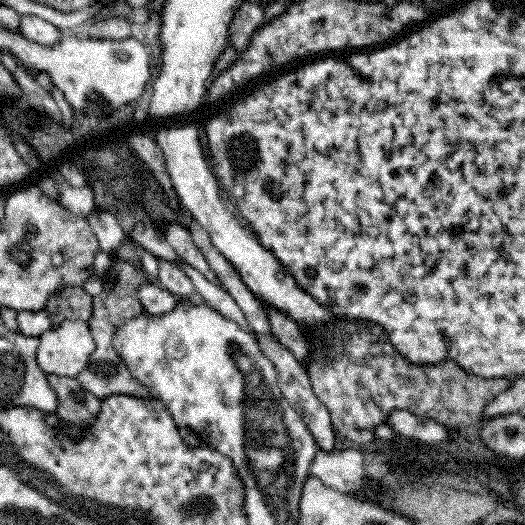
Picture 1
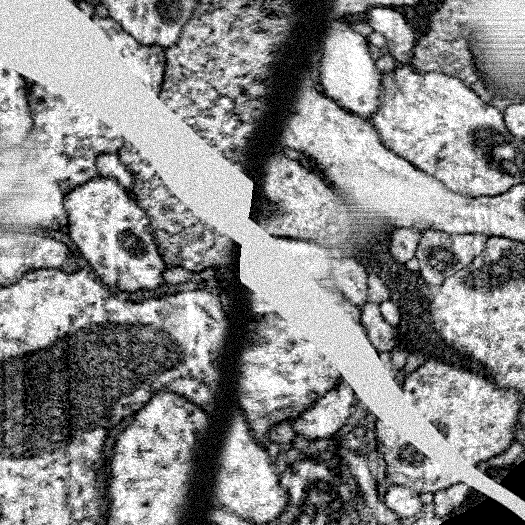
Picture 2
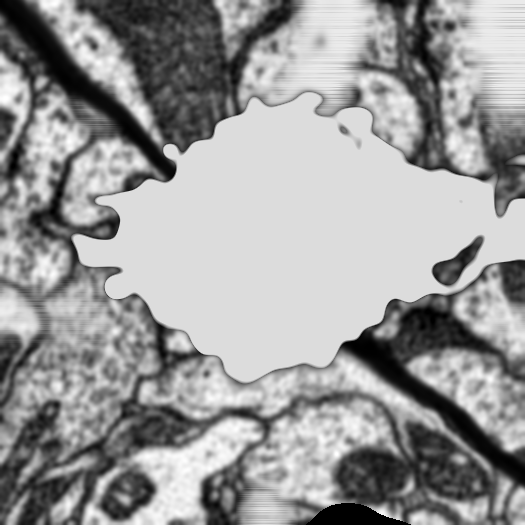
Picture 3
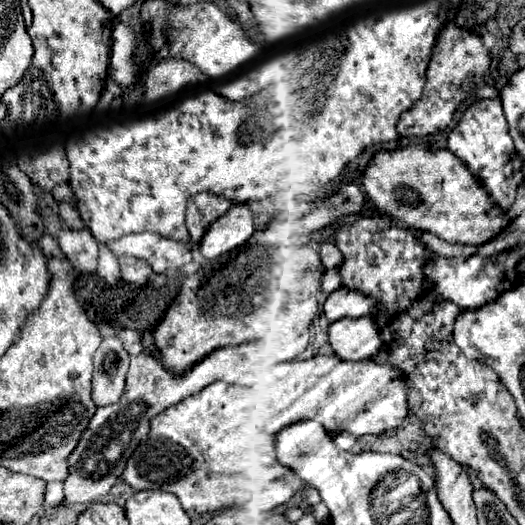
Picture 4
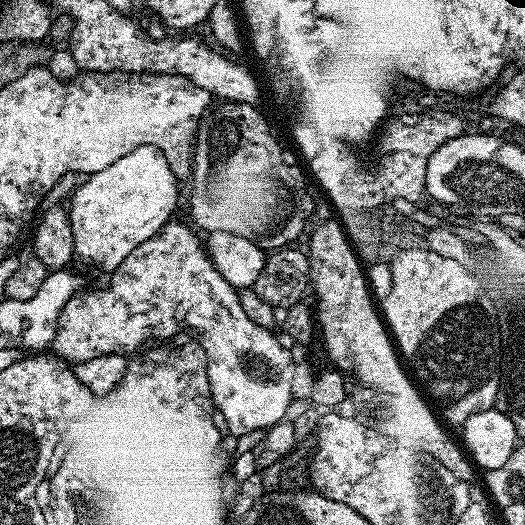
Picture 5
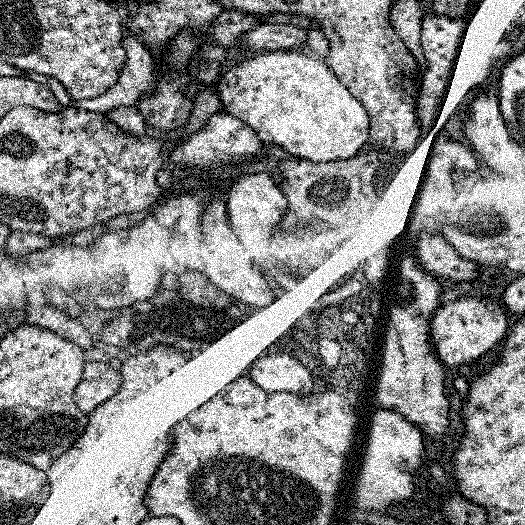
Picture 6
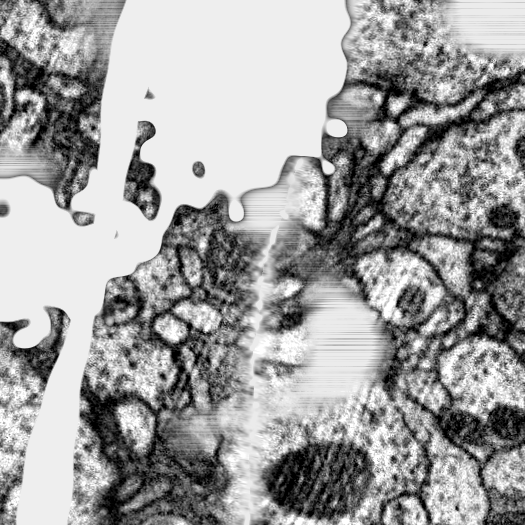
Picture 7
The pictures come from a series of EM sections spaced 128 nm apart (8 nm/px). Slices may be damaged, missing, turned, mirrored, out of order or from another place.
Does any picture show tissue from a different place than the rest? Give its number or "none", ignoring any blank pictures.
1

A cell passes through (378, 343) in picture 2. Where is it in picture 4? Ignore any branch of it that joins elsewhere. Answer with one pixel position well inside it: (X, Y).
(135, 271)

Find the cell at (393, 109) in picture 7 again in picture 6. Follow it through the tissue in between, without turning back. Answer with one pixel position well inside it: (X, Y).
(136, 82)

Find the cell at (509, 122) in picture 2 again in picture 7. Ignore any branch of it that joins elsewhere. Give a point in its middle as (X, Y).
(406, 519)

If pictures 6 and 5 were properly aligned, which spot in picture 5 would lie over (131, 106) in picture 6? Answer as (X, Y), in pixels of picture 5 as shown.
(102, 357)

